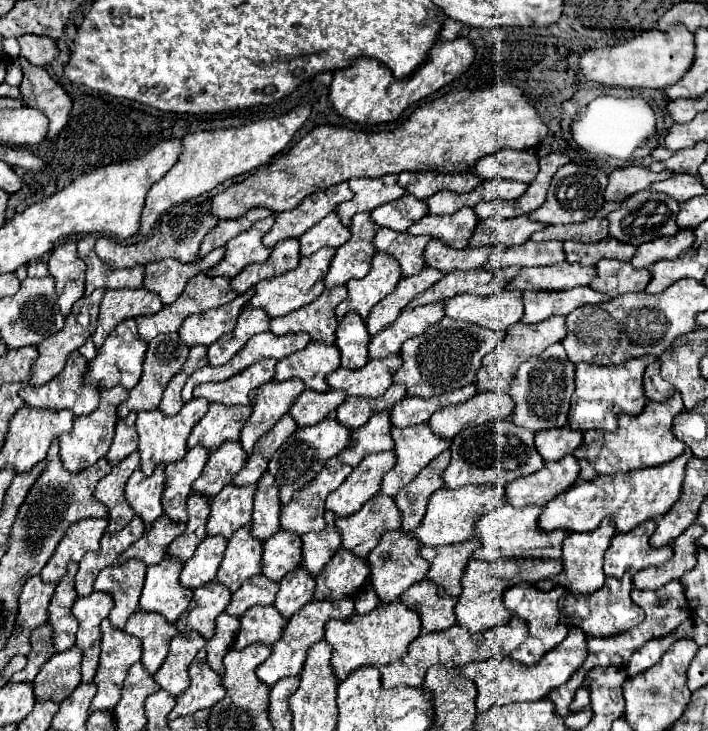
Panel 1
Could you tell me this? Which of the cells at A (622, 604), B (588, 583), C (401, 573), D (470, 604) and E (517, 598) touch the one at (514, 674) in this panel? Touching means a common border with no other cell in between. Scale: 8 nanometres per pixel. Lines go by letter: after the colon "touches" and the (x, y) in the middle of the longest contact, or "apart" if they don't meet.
A: touches (581, 629)
B: apart
C: apart
D: apart
E: touches (541, 656)

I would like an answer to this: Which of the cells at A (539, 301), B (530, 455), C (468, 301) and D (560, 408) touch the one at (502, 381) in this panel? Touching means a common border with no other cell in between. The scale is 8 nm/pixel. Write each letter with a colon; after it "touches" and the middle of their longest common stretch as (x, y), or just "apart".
A: touches (542, 320)
B: apart
C: touches (512, 325)
D: touches (529, 360)

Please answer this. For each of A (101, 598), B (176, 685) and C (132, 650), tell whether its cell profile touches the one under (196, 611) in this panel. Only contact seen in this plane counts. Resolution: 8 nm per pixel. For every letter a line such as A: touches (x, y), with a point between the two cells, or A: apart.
A: apart
B: touches (197, 633)
C: apart

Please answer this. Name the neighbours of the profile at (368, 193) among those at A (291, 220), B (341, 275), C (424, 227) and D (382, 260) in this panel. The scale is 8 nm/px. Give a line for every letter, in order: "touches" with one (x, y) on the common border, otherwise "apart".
A: touches (348, 199)
B: touches (357, 213)
C: apart
D: apart

